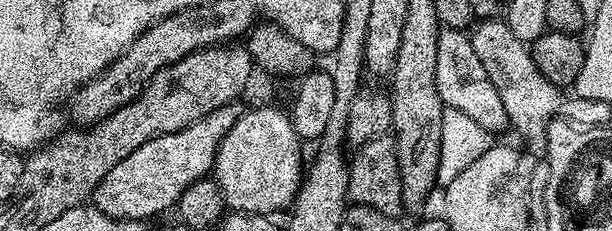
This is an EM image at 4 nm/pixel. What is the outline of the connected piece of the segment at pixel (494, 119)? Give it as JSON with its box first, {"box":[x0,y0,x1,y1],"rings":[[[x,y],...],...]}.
{"box":[436,29,509,136],"rings":[[[441,29],[438,40],[436,84],[438,96],[447,109],[462,112],[462,116],[470,116],[474,124],[482,124],[482,128],[486,128],[493,136],[499,135],[499,130],[509,129],[502,96],[498,88],[490,84],[490,76],[486,76],[486,68],[482,68],[482,60],[478,60],[478,56],[475,55],[471,37],[465,31]]]}

